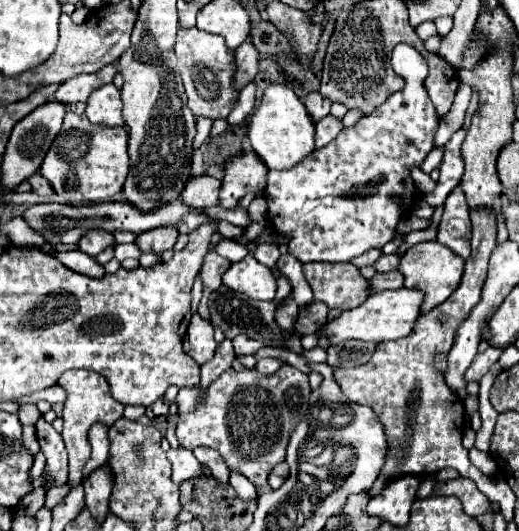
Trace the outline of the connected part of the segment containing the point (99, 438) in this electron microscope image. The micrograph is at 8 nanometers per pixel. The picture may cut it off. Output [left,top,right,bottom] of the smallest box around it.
[83,423,109,477]

